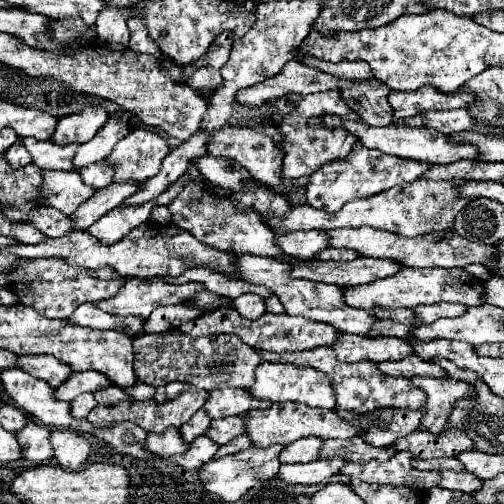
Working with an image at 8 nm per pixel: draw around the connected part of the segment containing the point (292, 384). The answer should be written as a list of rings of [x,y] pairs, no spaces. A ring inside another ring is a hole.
[[[261,362],[255,372],[255,384],[249,388],[255,398],[273,400],[273,402],[301,402],[311,408],[333,408],[335,406],[335,388],[329,378],[313,368],[303,368],[295,364],[275,364],[275,362]]]

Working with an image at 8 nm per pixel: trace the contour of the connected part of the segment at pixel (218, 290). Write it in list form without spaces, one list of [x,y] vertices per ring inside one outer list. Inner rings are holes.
[[[185,270],[185,274],[181,274],[181,278],[165,278],[167,282],[201,282],[205,284],[205,288],[213,294],[219,294],[219,296],[225,296],[225,298],[231,298],[235,300],[237,296],[241,294],[247,294],[247,292],[253,292],[253,294],[259,294],[261,298],[267,298],[271,294],[271,290],[267,290],[265,286],[257,286],[257,284],[249,284],[245,280],[233,280],[233,278],[225,278],[223,274],[217,274],[213,270]]]

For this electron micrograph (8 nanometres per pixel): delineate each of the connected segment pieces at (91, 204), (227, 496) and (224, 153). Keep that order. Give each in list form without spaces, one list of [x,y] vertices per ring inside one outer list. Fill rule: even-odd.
[[[129,180],[129,182],[113,182],[113,184],[97,190],[93,194],[93,198],[89,198],[89,202],[81,204],[81,210],[77,210],[77,214],[71,216],[75,220],[75,228],[87,230],[103,214],[107,214],[109,210],[113,210],[115,206],[125,202],[129,196],[133,196],[137,190],[141,190],[141,186],[143,184]]]
[[[271,446],[271,448],[249,448],[219,460],[209,460],[203,468],[201,468],[201,482],[205,486],[205,490],[221,496],[227,502],[235,502],[239,500],[249,488],[255,486],[255,482],[263,482],[269,480],[273,476],[277,476],[279,472],[279,452],[285,446]]]
[[[225,124],[223,128],[215,130],[207,142],[207,152],[211,156],[221,156],[221,158],[229,158],[239,162],[243,168],[247,168],[257,180],[269,184],[269,186],[281,186],[281,190],[285,190],[283,182],[281,182],[281,162],[283,162],[283,150],[273,142],[273,138],[257,132],[251,126],[233,126],[233,124]]]

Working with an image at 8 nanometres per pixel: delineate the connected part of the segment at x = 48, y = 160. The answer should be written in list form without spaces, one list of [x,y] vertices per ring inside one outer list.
[[[25,138],[23,140],[25,148],[33,156],[33,164],[39,166],[41,170],[75,170],[73,166],[73,156],[79,148],[79,144],[55,144],[51,140],[35,140],[35,138]]]

